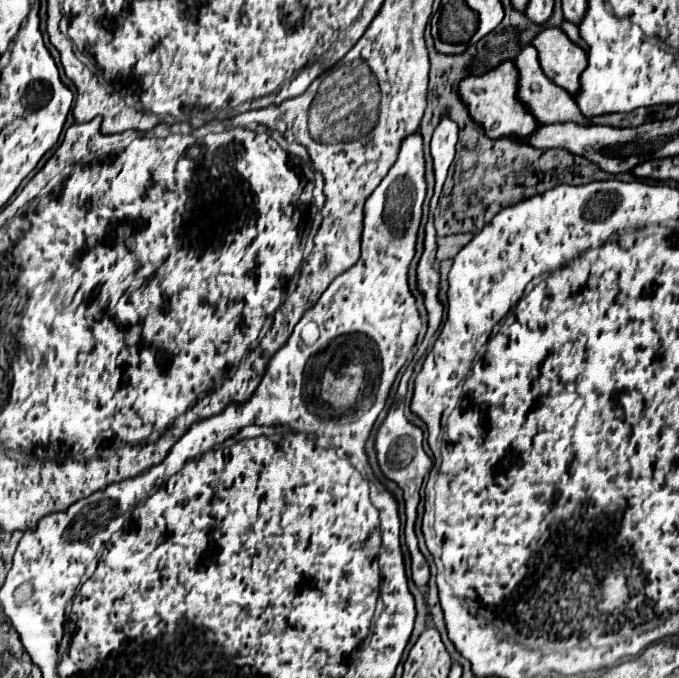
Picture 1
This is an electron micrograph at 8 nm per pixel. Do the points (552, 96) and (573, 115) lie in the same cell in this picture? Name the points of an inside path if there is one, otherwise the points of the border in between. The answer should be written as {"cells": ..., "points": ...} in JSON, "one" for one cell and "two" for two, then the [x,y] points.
{"cells":"one","points":[[559,105]]}

